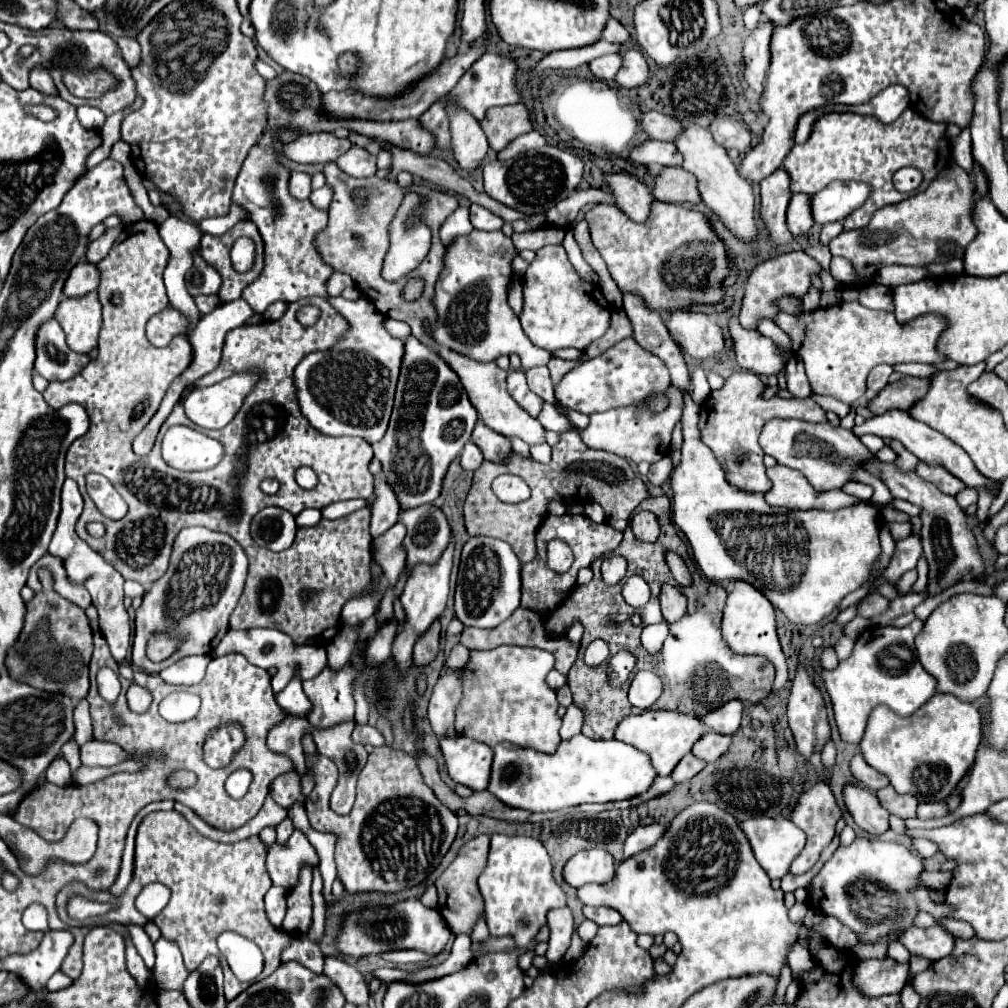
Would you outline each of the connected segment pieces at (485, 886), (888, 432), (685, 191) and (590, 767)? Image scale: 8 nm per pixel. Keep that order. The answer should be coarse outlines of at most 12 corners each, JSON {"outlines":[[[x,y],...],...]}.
{"outlines":[[[492,835],[478,879],[492,937],[520,949],[566,905],[546,847]],[[886,411],[852,429],[900,441],[928,465],[946,469],[978,493],[978,519],[988,519],[1002,481],[978,475],[962,447],[914,421]],[[664,167],[654,177],[652,197],[698,203],[696,179],[682,167]],[[580,733],[556,753],[494,747],[488,791],[540,813],[630,799],[646,753]]]}

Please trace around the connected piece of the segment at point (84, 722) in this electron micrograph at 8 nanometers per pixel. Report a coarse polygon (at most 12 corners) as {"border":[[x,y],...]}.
{"border":[[88,701],[74,709],[74,739],[78,745],[90,741],[92,723]]}

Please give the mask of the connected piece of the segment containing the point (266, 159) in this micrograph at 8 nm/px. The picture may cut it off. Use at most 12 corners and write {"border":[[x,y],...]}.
{"border":[[258,141],[232,201],[264,241],[264,271],[242,297],[328,297],[334,269],[316,235],[328,213],[288,193],[276,143]]}

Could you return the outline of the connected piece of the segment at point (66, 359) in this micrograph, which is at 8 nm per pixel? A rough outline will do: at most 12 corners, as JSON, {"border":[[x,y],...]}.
{"border":[[56,319],[36,333],[34,369],[48,381],[78,375],[90,357],[66,347]]}

